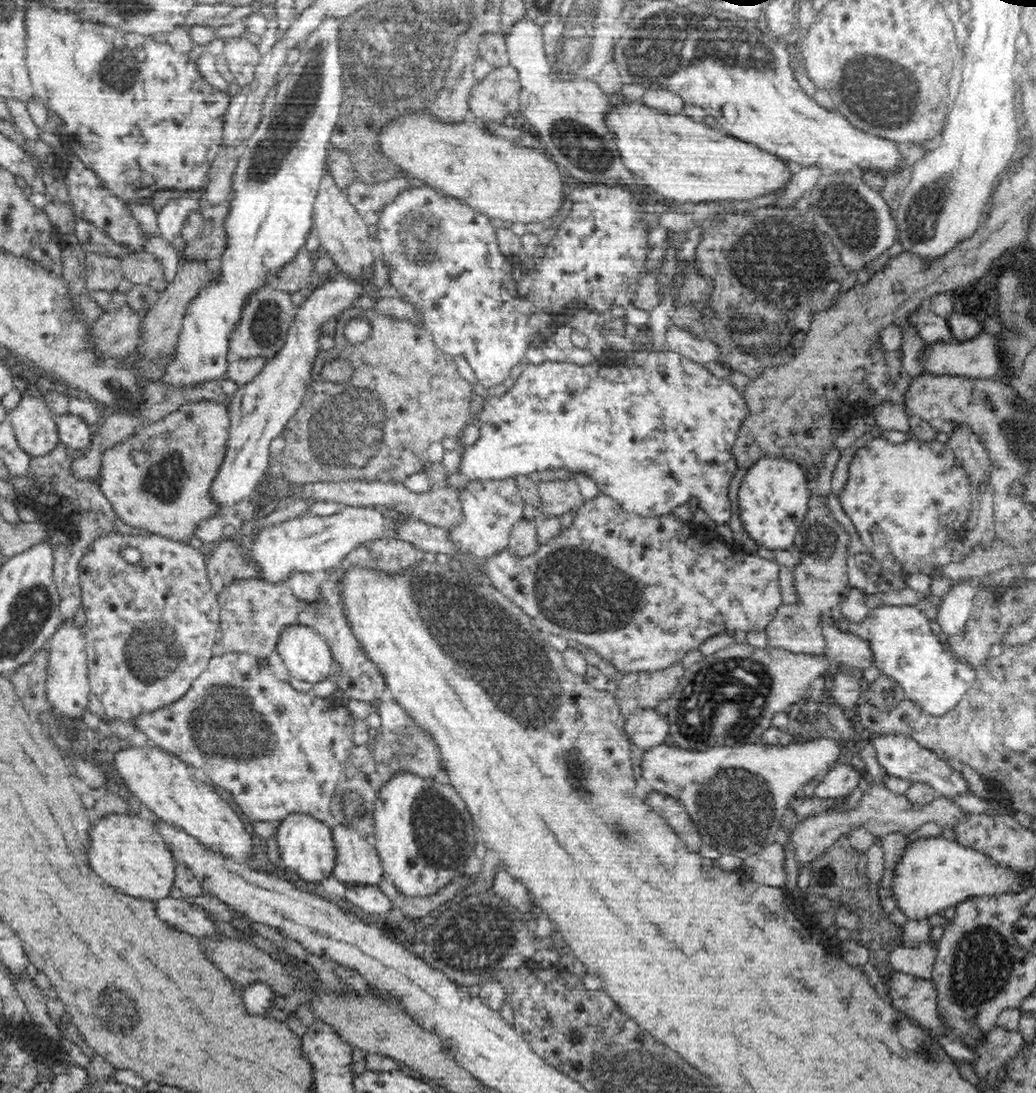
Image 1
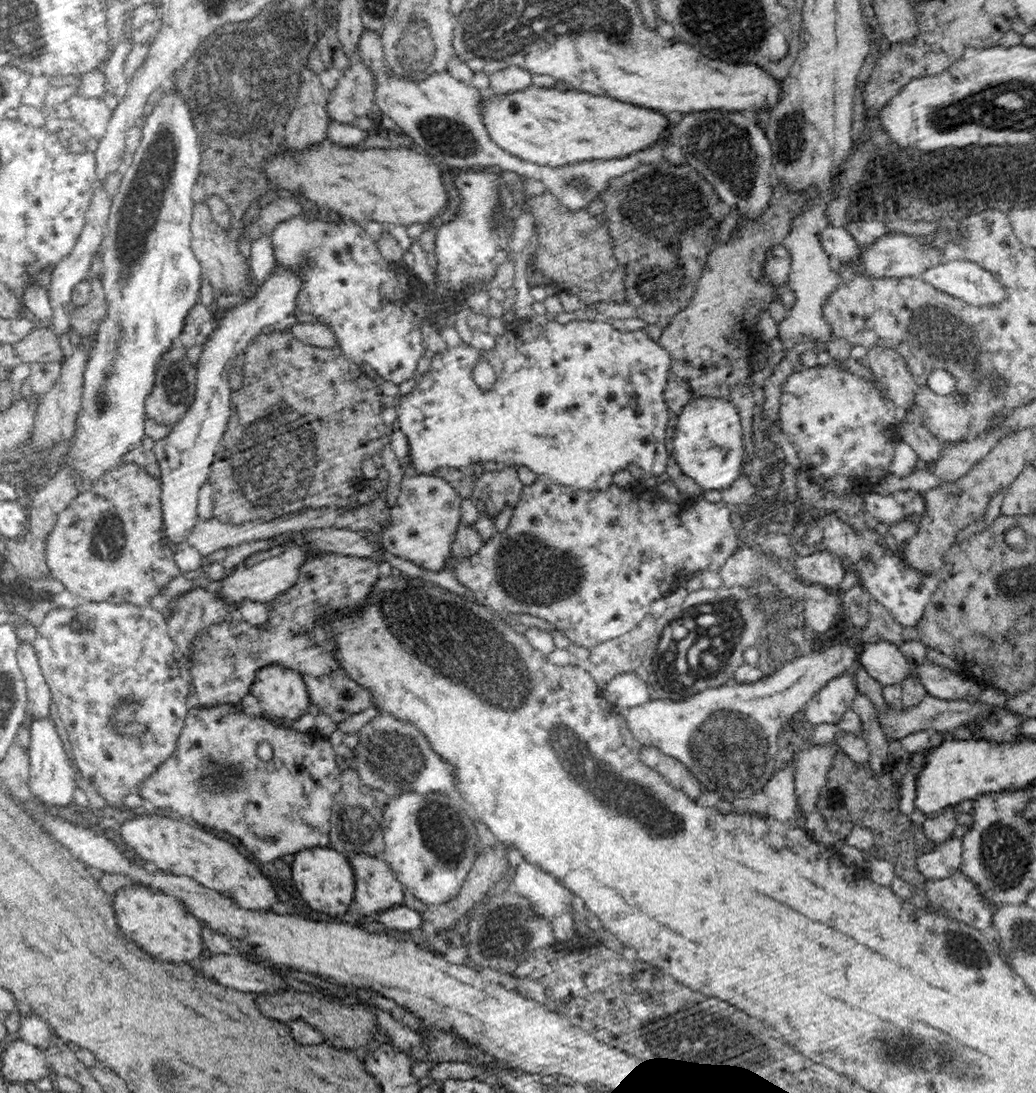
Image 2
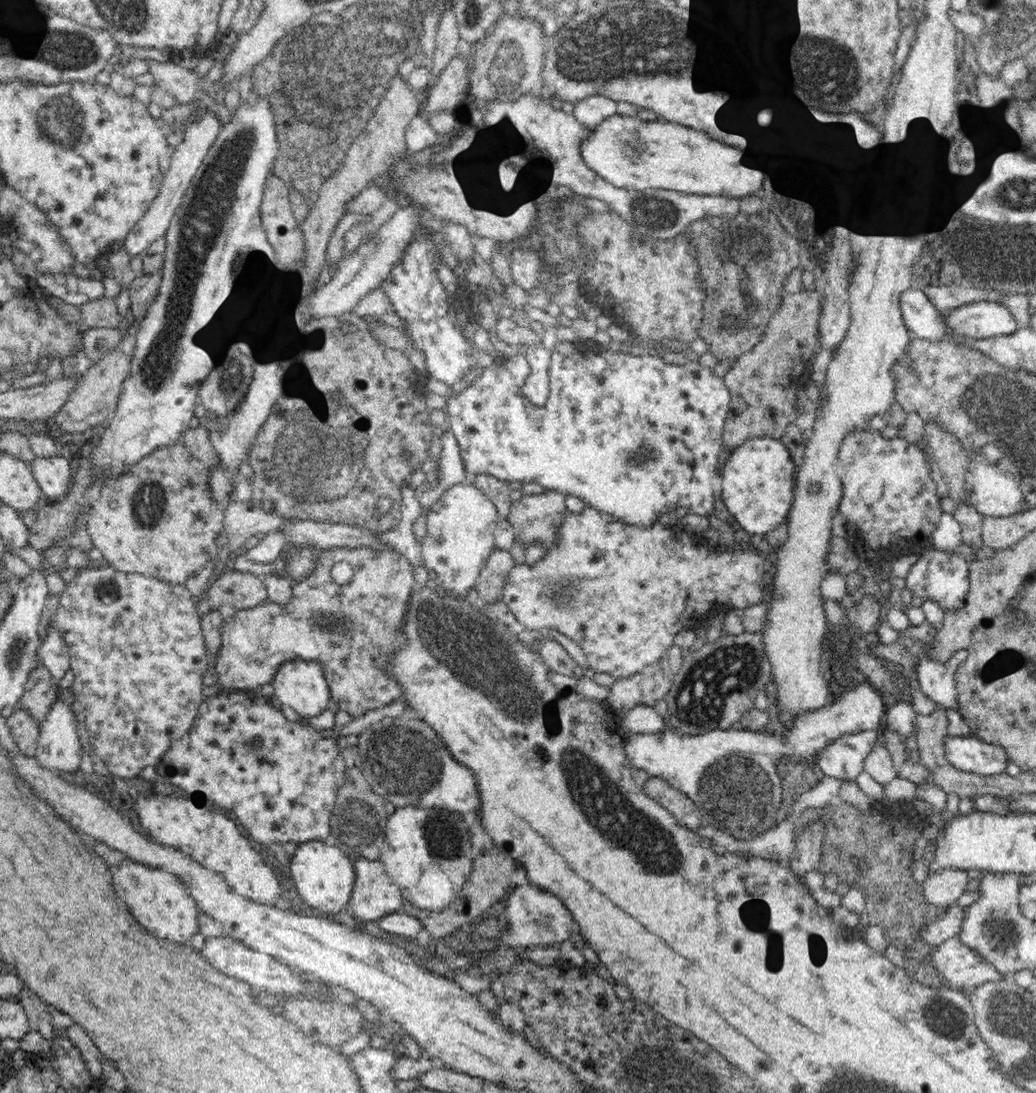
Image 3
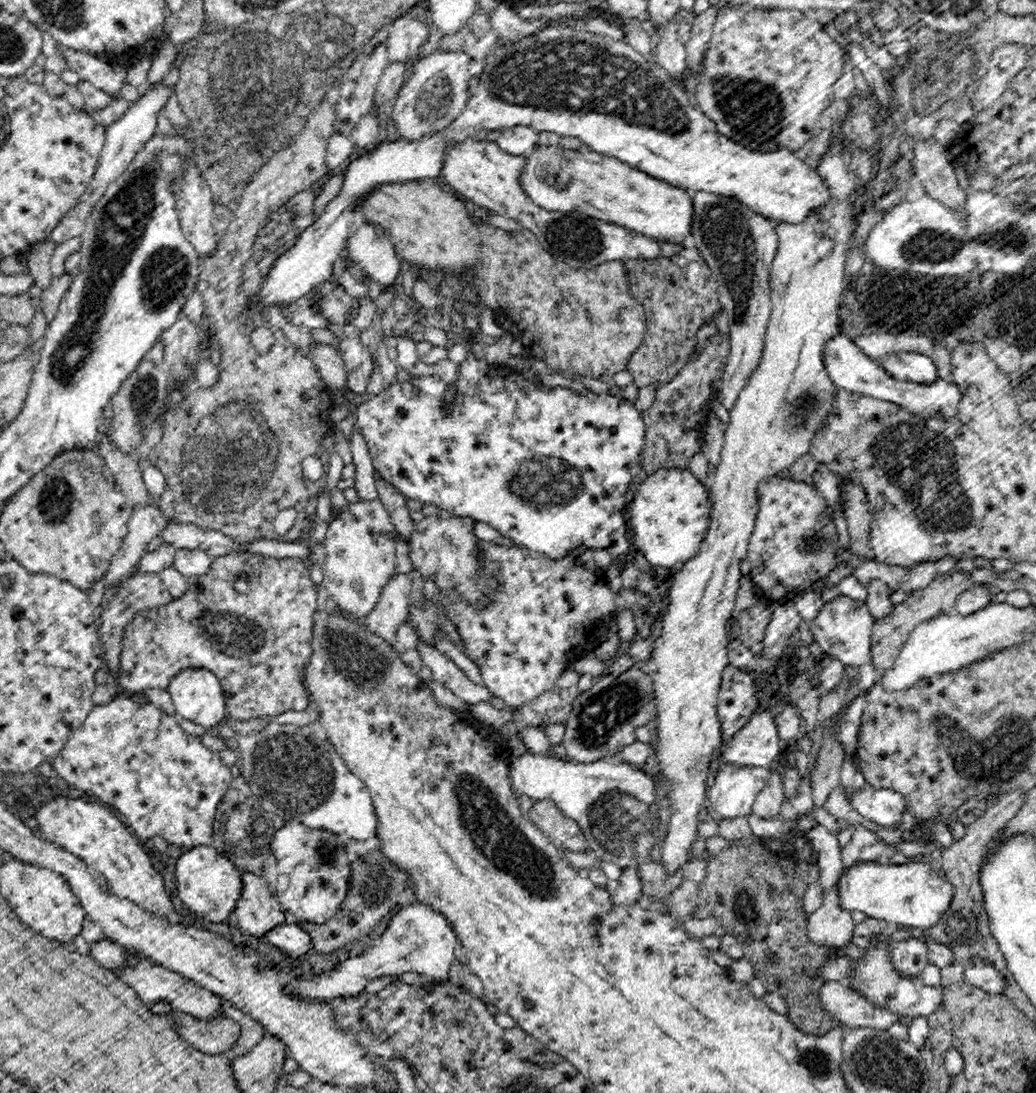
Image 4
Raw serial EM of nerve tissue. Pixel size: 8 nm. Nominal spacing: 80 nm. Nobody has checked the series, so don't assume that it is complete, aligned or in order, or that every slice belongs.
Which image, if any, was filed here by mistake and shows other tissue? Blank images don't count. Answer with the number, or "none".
none

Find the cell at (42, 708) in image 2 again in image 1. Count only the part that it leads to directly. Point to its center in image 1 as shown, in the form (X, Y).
(78, 507)

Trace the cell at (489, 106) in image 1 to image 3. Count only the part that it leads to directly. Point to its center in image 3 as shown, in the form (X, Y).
(449, 93)

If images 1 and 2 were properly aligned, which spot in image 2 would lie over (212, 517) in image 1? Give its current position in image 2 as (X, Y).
(160, 574)

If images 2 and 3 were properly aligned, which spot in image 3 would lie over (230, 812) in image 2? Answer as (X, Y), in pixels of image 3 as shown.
(235, 797)

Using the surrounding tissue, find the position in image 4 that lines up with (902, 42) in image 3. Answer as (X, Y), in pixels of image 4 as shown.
(834, 85)

